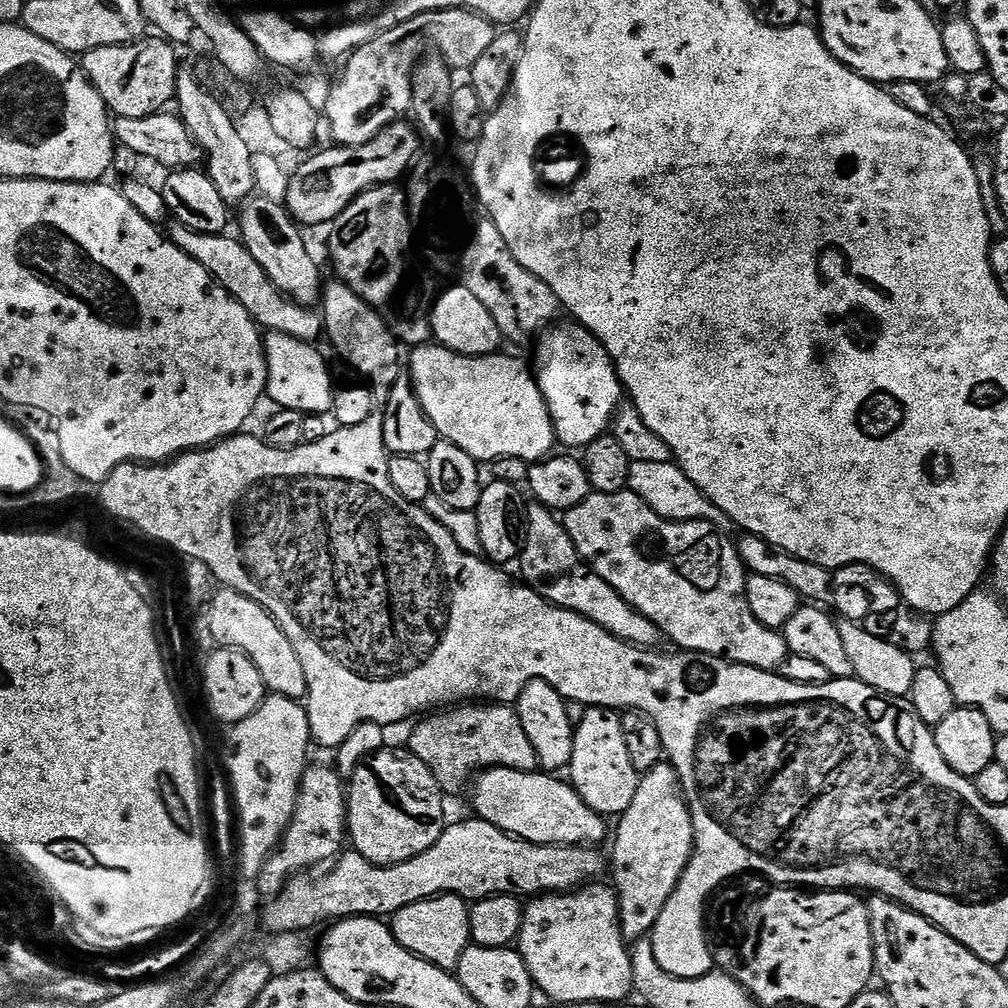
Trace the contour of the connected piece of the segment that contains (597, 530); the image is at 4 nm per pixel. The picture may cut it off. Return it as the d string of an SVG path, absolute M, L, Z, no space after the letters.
M625 490L614 494L593 492L581 504L563 513L562 523L580 552L581 561L614 586L633 610L650 618L661 634L676 643L673 645L677 649L721 656L733 664L754 666L767 672L779 669L779 664L789 659L788 644L783 635L777 629L762 626L746 602L746 569L735 543L731 539L728 541L709 520L667 520L654 514L642 498Z

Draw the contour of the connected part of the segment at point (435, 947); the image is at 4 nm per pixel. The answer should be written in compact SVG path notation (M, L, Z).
M431 896L428 900L414 902L402 910L398 910L395 916L391 917L390 927L394 938L403 948L410 950L434 966L454 970L458 966L462 954L470 946L469 911L469 905L460 896Z

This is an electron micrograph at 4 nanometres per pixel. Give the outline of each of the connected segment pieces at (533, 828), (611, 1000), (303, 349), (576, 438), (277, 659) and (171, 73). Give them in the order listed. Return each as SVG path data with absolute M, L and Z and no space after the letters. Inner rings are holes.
M490 768L481 771L475 777L476 793L472 796L472 804L476 807L475 815L481 820L498 826L503 832L509 832L520 840L529 840L535 844L583 844L596 846L601 842L604 835L609 835L605 817L596 813L593 808L586 806L586 802L576 793L571 783L564 784L552 774L543 771L520 772L516 768Z
M600 882L584 891L579 894L541 894L529 899L524 910L518 951L530 970L533 985L553 1005L594 1002L604 1006L616 1004L634 992L634 956L620 929L620 904L616 893L611 887L603 888Z
M268 332L263 337L264 357L268 367L268 386L266 389L267 399L276 403L277 409L298 410L305 416L321 416L332 411L332 390L334 387L333 369L328 369L322 353L316 349L317 345L312 342L290 338L288 334L281 332Z
M556 322L551 325L539 337L536 348L536 368L534 364L534 375L540 384L542 394L548 400L548 409L552 415L552 425L556 430L557 441L568 448L583 450L590 442L605 435L625 399L624 385L620 382L620 375L616 372L616 362L612 355L606 350L606 346L589 328L585 328L579 322L572 324L560 324Z
M224 588L213 595L207 613L213 641L221 648L237 648L246 654L250 662L258 666L258 674L262 674L265 689L269 693L298 701L307 697L306 670L302 670L302 662L298 662L294 646L290 646L290 638L282 634L278 622L274 622L272 615L261 604L232 588Z
M141 38L132 44L98 46L83 53L82 67L113 117L146 118L167 109L176 95L177 49L163 38Z

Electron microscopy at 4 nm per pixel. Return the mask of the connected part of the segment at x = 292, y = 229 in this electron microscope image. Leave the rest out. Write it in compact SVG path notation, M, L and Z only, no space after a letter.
M256 194L239 205L240 232L239 239L246 250L266 270L268 280L275 288L284 293L289 300L297 304L316 306L322 300L322 283L320 284L320 268L304 241L301 225L288 215L283 203L270 201L267 197Z

